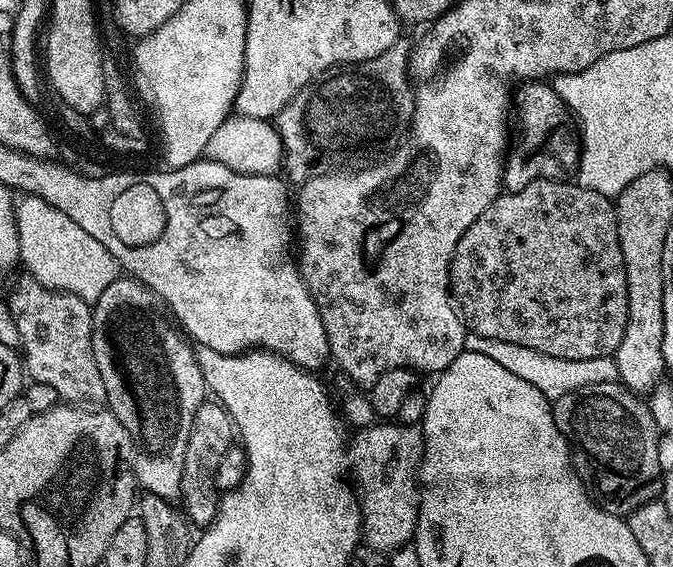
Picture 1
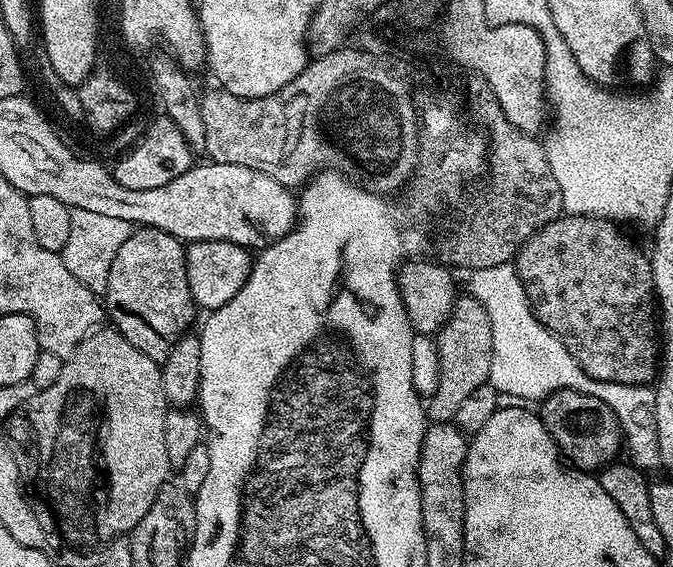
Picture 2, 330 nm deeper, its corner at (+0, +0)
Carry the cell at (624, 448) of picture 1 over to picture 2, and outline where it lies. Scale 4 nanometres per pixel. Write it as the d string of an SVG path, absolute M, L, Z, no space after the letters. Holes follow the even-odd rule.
M558 390L551 392L539 405L538 415L566 457L567 463L577 469L599 470L619 457L616 455L620 448L622 452L622 433L618 418L614 410L610 410L610 406L606 406L606 402L598 398L587 396L578 390Z

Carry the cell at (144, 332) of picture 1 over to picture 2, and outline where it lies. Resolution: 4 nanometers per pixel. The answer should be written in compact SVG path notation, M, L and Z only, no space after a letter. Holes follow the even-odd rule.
M137 227L122 242L110 266L110 278L102 294L111 327L123 334L130 346L138 346L142 354L163 362L181 336L189 331L198 305L190 294L186 274L185 241L157 228Z

